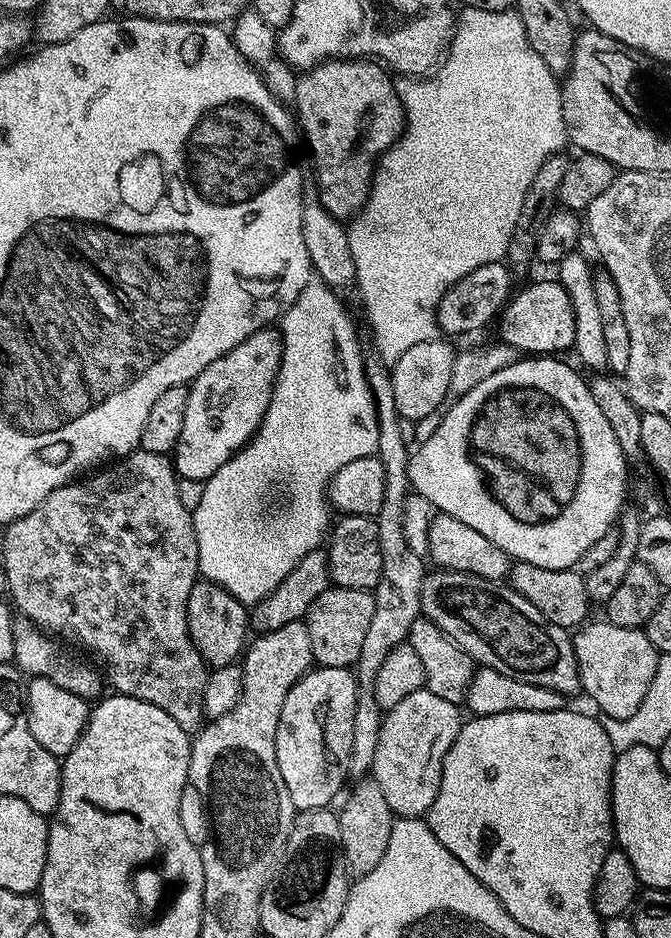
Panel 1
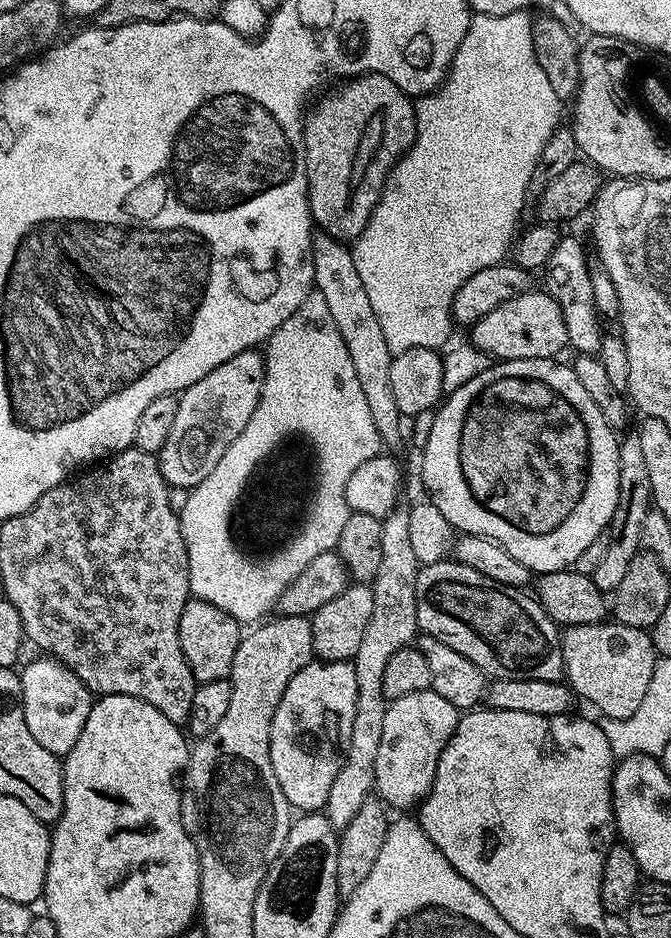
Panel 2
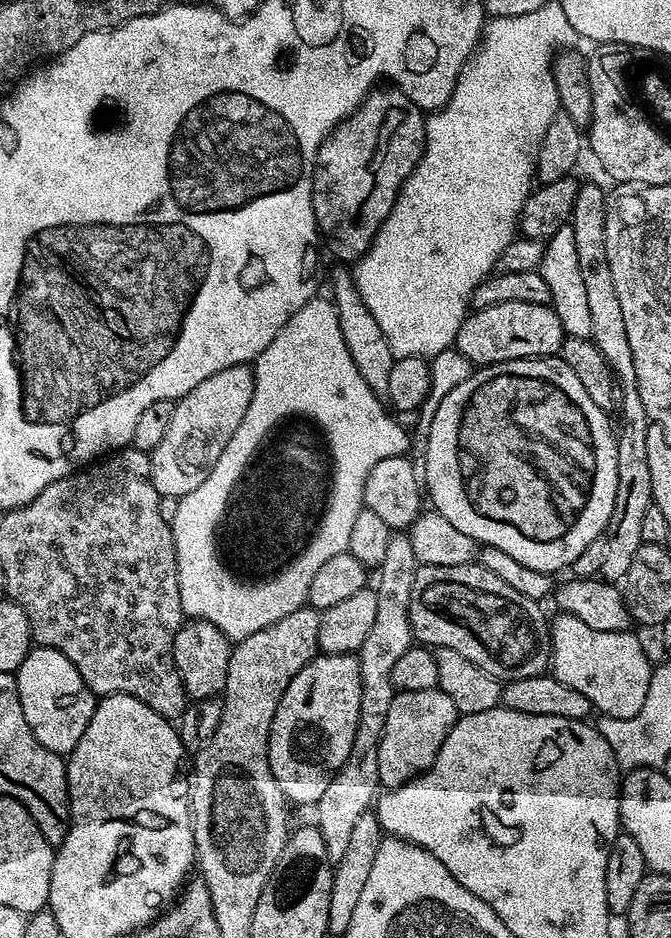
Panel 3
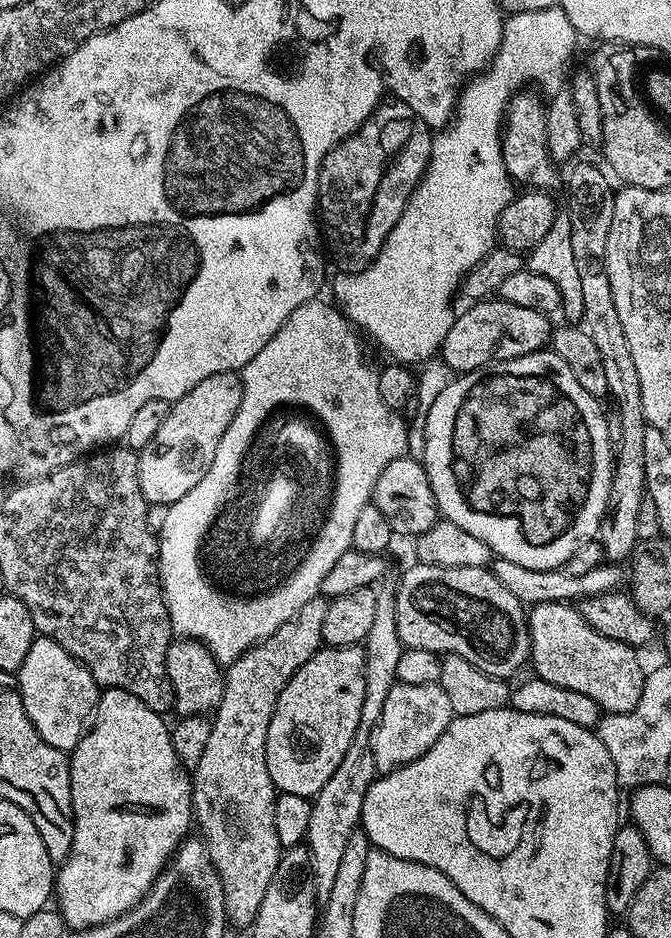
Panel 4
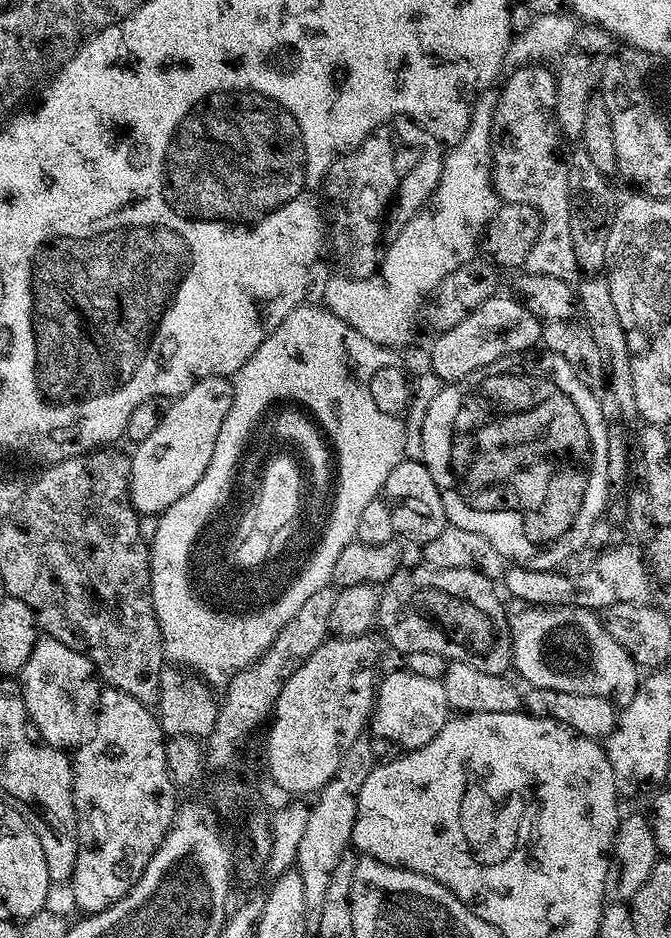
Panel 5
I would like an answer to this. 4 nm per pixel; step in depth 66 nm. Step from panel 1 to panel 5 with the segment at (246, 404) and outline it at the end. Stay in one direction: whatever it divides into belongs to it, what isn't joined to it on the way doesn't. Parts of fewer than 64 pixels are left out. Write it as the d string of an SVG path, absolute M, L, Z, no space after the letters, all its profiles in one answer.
M207 376L196 380L180 396L169 403L166 414L154 434L131 453L132 473L128 493L137 513L159 514L168 509L176 497L190 490L192 481L206 470L208 456L214 454L216 432L222 430L222 418L230 411L232 381L226 376Z

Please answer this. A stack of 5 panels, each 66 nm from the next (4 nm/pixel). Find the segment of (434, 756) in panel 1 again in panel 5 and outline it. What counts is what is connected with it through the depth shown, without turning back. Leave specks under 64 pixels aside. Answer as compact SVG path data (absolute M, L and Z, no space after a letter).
M407 670L388 672L385 676L383 673L376 690L376 703L370 717L370 732L377 741L385 740L401 753L412 752L426 746L426 742L430 742L430 738L434 738L434 734L442 730L449 718L446 690L441 681L422 678L421 675Z

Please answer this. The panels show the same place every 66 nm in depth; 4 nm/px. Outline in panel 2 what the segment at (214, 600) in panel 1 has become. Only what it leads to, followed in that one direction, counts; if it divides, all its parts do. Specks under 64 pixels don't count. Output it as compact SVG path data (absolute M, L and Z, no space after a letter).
M190 598L184 603L182 618L178 618L178 642L182 646L182 654L186 654L186 662L197 684L227 680L231 677L234 650L238 650L241 635L240 621L226 614L226 610L195 598Z

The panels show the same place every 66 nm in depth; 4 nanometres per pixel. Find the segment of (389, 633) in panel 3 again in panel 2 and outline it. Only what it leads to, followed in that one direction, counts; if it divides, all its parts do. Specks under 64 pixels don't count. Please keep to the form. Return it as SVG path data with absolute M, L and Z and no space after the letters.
M407 510L391 512L381 520L382 526L382 562L378 565L378 574L371 581L374 594L374 611L370 613L370 623L366 634L362 634L362 643L358 645L358 654L353 656L354 678L358 678L358 702L354 706L354 727L350 729L350 746L344 754L344 765L330 786L330 798L326 798L323 815L337 830L350 826L350 818L358 814L360 807L373 795L376 787L374 766L378 759L378 746L382 742L382 730L386 719L386 710L390 703L384 693L382 678L386 675L386 665L398 650L409 647L417 639L418 606L416 605L416 583L421 565L414 558L414 549L410 542L410 514Z

